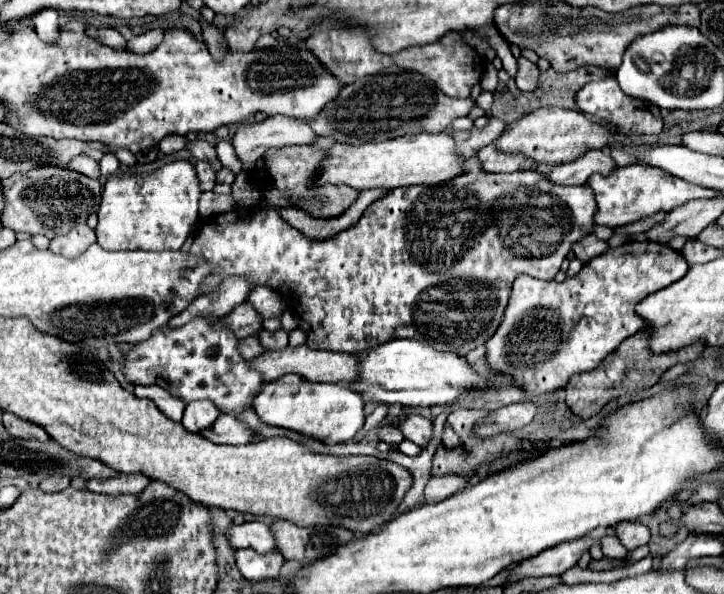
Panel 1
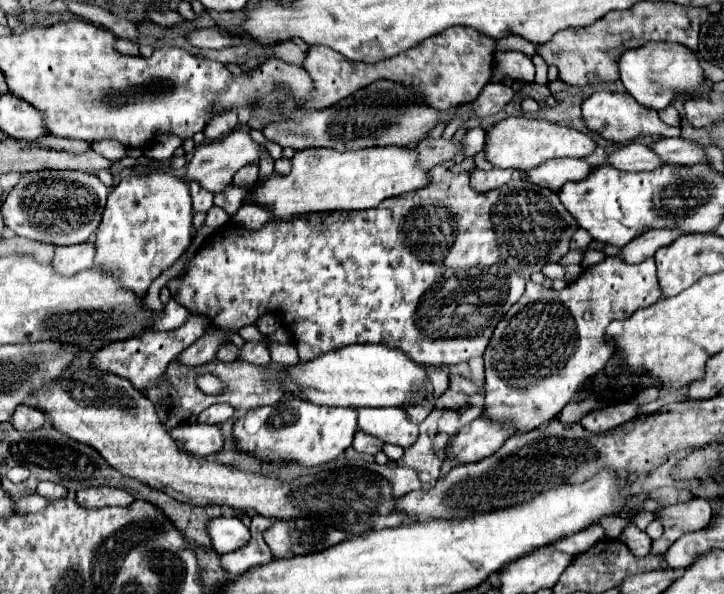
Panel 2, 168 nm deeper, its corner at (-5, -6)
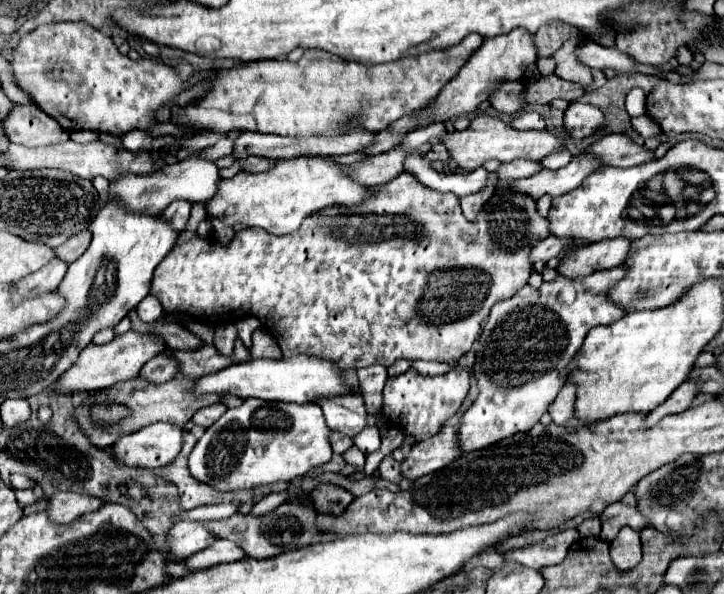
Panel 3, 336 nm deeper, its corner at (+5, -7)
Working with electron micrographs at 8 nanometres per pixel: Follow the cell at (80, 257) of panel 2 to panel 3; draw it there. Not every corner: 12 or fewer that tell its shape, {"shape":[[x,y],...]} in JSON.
{"shape":[[48,261],[40,271],[18,281],[16,295],[58,289],[68,263]]}

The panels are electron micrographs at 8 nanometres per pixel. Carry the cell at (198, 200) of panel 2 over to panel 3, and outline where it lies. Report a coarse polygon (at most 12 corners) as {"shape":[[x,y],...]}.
{"shape":[[176,199],[162,217],[172,221],[176,231],[184,231],[192,203]]}

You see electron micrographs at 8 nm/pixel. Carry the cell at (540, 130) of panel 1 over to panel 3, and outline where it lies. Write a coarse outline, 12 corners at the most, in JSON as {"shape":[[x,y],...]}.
{"shape":[[478,115],[442,137],[470,173],[490,159],[542,161],[564,149],[548,129],[518,131]]}

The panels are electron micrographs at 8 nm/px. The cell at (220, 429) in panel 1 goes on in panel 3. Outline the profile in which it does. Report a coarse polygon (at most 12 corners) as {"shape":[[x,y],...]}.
{"shape":[[154,423],[120,437],[114,457],[130,467],[164,467],[184,429]]}

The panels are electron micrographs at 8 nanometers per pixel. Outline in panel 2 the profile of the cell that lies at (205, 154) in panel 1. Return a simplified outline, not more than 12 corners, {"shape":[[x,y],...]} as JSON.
{"shape":[[228,186],[214,196],[214,206],[232,218],[248,188]]}

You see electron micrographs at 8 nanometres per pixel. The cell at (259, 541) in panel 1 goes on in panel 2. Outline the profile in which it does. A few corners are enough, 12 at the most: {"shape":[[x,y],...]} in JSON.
{"shape":[[234,516],[212,518],[208,536],[218,554],[242,548],[248,528]]}

